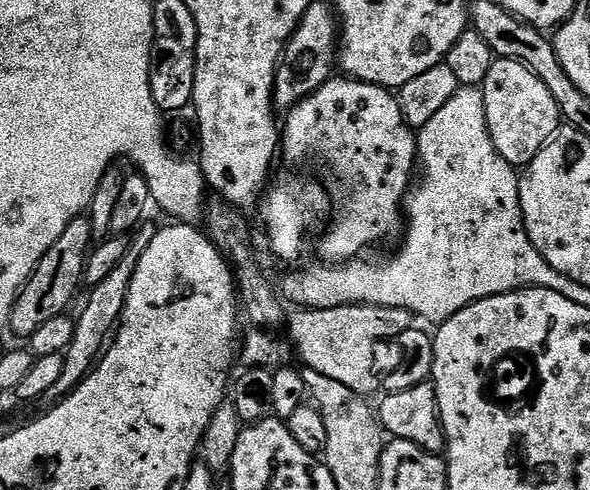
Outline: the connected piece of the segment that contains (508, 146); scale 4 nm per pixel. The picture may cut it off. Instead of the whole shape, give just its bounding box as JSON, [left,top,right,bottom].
[483,60,562,167]

